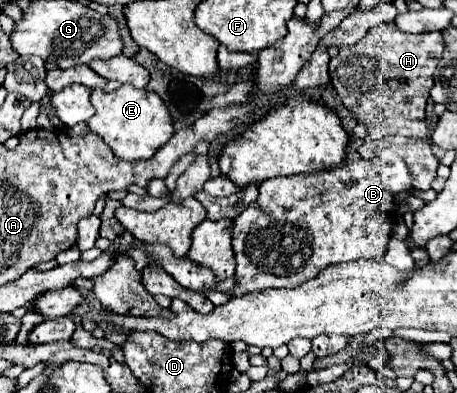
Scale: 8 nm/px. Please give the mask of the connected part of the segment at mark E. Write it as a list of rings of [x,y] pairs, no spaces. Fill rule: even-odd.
[[[122,85],[118,91],[106,93],[100,89],[92,91],[92,105],[96,115],[88,121],[88,127],[98,133],[104,143],[124,161],[142,161],[152,159],[152,155],[172,137],[174,127],[166,105],[148,89],[136,89],[130,85]]]

